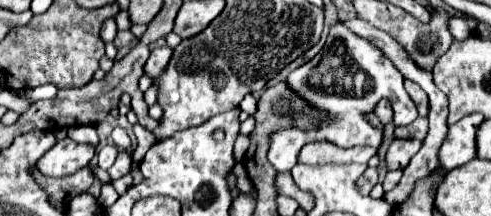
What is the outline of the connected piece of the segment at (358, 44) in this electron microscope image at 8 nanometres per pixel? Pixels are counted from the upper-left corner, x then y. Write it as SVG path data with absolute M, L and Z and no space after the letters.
M337 21L331 27L325 47L311 61L291 71L285 83L295 95L305 99L309 107L325 113L325 119L321 119L317 129L285 127L269 137L271 143L267 159L277 171L293 169L293 165L297 163L297 153L303 147L303 143L315 139L327 139L339 147L359 145L359 147L377 149L381 145L383 131L373 127L367 121L367 115L373 113L373 107L381 101L381 97L387 97L391 101L392 109L395 111L395 127L405 127L418 117L416 105L407 95L403 87L403 77L395 69L395 65L387 57L383 57L383 53L377 47L373 47L367 39L361 39L355 33L351 33L347 27L343 27L341 21Z

